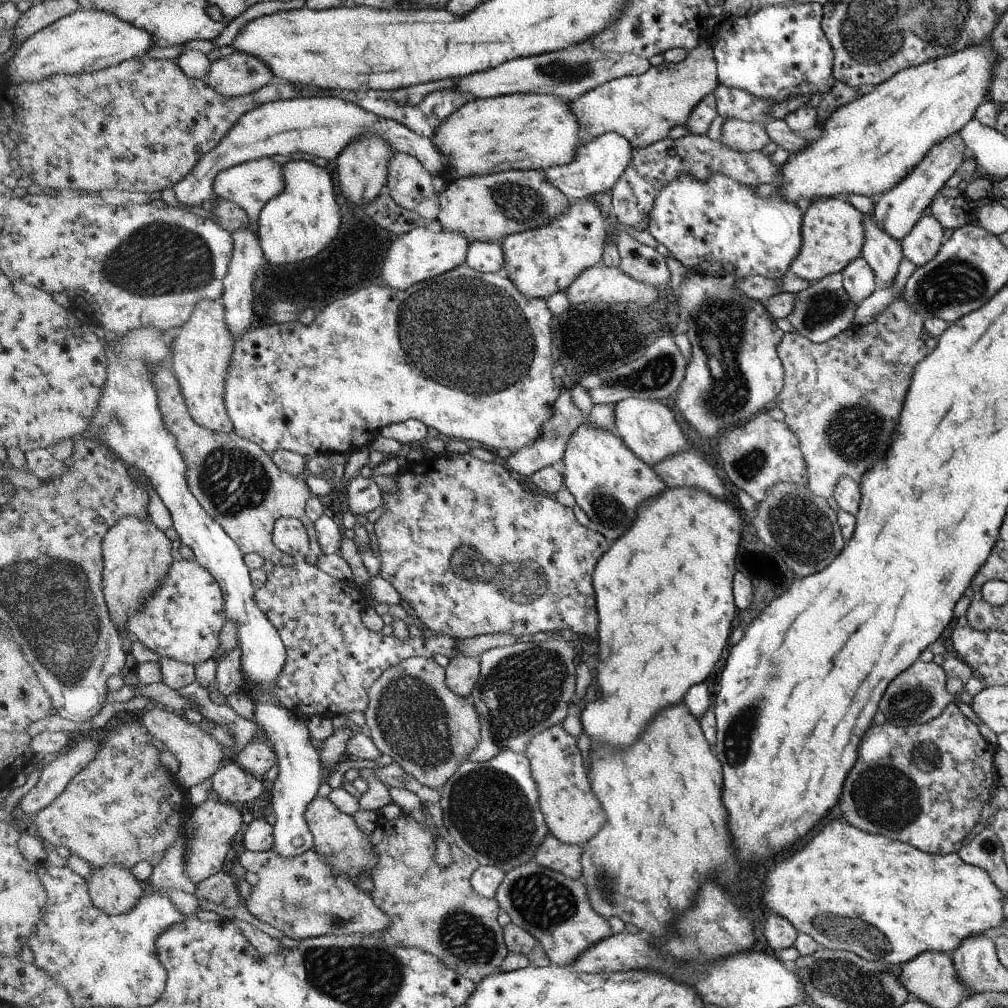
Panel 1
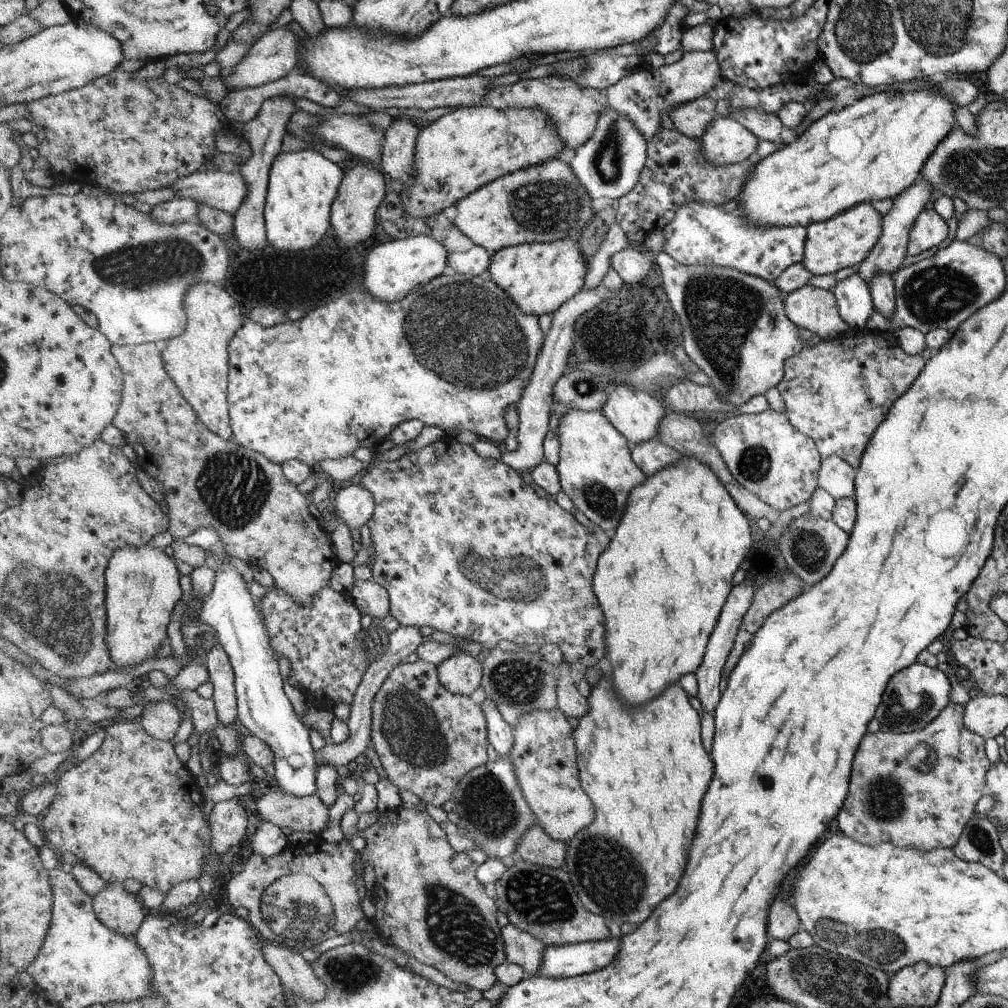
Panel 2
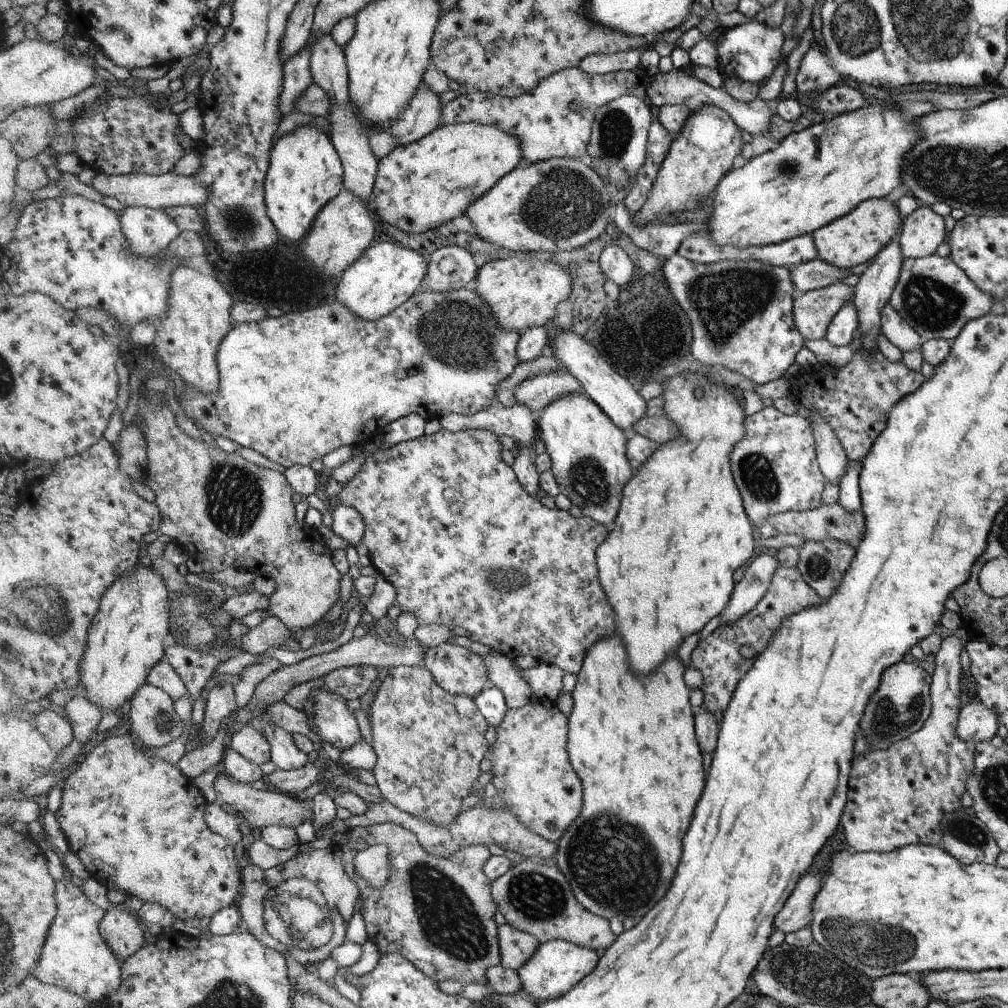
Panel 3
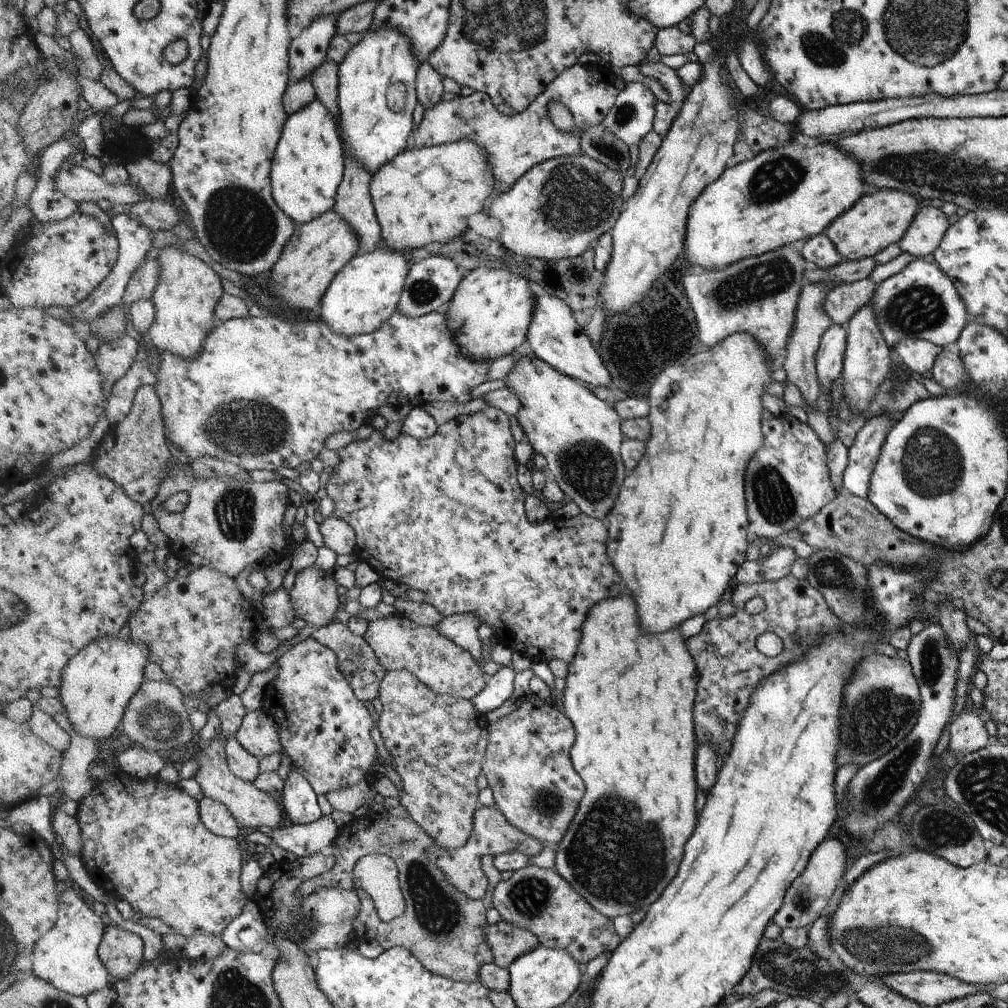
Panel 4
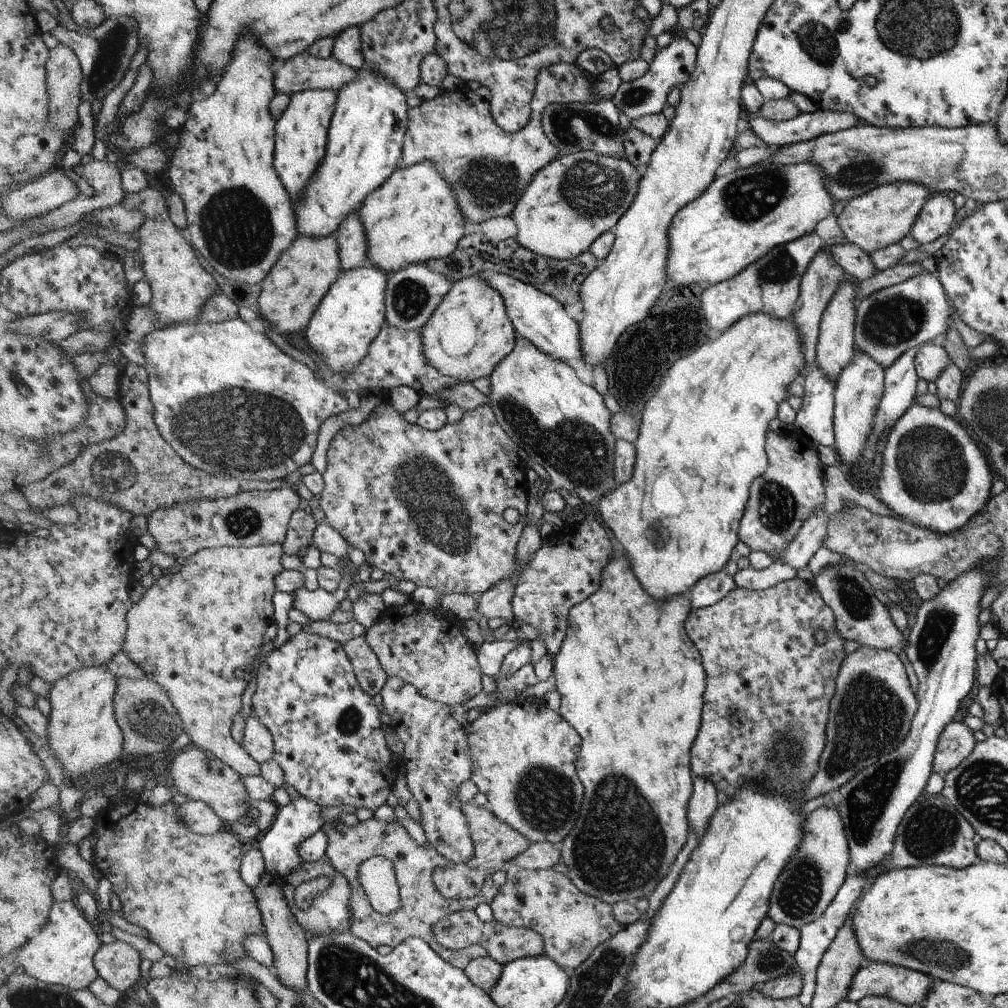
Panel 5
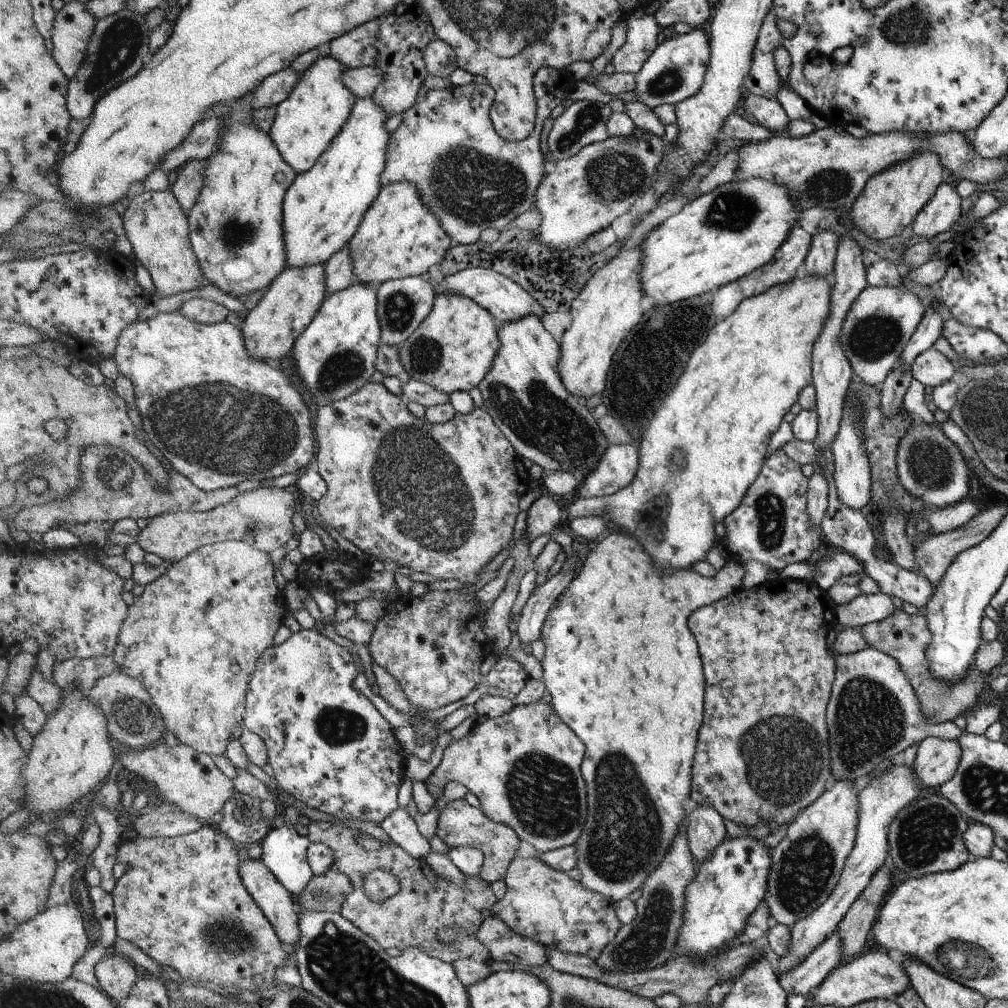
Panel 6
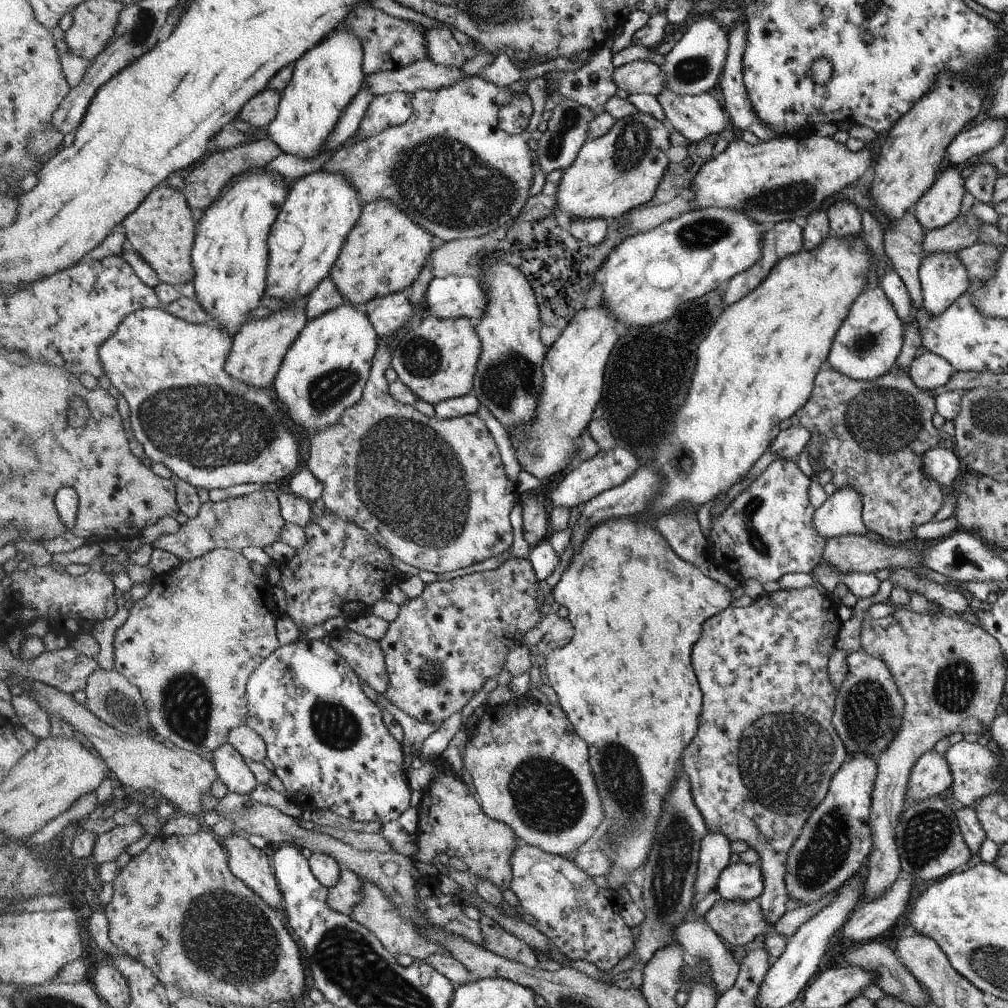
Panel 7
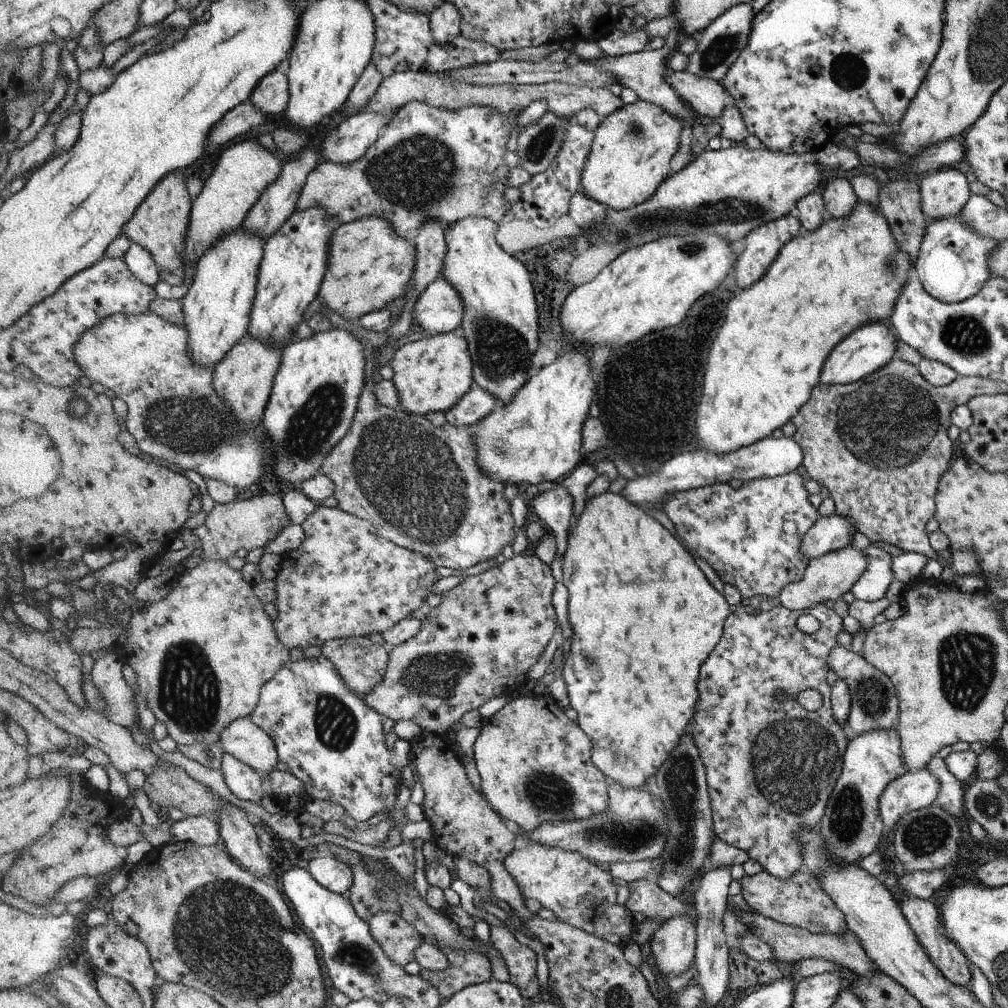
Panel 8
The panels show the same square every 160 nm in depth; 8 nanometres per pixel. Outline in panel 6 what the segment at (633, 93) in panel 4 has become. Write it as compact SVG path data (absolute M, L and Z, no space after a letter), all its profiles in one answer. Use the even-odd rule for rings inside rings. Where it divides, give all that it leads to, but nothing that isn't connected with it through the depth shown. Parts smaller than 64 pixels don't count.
M692 29L691 32L660 41L656 50L635 75L634 92L637 100L653 110L660 104L675 105L694 96L704 84L710 57L710 41L702 29Z

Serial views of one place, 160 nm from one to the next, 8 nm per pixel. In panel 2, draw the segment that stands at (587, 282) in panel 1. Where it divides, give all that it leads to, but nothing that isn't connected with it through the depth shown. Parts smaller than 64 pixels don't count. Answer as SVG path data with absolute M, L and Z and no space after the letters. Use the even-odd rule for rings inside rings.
M597 287L592 290L582 288L577 294L574 294L570 301L560 306L556 312L552 314L552 326L548 334L545 336L545 344L542 346L542 352L538 354L537 366L534 370L533 378L530 378L528 386L526 386L520 402L518 402L518 448L514 452L502 453L499 458L500 462L506 463L513 470L519 472L531 471L538 464L545 461L543 456L543 443L546 434L549 432L550 416L554 410L554 384L556 380L560 380L567 368L568 358L572 354L573 347L572 337L574 326L578 320L586 316L592 316L590 312L598 308L602 308L602 303L608 297L601 297L597 292Z

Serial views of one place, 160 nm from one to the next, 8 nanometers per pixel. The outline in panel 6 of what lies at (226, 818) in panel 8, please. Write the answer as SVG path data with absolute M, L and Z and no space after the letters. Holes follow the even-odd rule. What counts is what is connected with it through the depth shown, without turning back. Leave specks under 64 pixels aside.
M247 857L241 862L241 879L245 883L245 887L254 899L257 899L257 905L262 907L267 918L277 931L279 938L286 941L287 945L294 948L299 937L300 918L296 904L293 899L293 894L286 890L286 887L275 876L273 871L266 866L263 858Z

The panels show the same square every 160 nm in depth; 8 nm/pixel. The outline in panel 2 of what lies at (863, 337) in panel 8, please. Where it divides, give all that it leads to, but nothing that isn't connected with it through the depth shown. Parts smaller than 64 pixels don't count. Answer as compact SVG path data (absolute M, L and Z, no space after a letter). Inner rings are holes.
M954 240L946 248L934 251L916 264L899 269L894 274L896 310L892 318L884 318L877 311L872 313L864 328L871 332L892 335L905 327L918 329L926 335L942 328L954 333L982 306L998 300L1006 290L1006 274L1002 258L984 250L970 240Z

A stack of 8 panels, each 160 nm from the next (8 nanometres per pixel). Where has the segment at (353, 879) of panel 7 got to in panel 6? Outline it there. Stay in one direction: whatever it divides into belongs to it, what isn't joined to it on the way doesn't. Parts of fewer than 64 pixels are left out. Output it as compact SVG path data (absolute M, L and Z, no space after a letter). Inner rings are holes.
M330 869L323 875L313 875L300 896L293 896L296 907L310 911L338 913L345 898L353 891L350 879L340 871Z

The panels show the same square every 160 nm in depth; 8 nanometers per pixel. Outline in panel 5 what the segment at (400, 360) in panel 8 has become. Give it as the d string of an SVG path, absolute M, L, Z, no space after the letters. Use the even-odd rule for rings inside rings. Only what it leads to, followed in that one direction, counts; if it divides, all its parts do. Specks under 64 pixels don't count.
M472 275L452 284L436 312L429 318L421 332L421 350L425 361L440 374L453 378L458 383L472 383L476 378L490 376L493 370L513 349L518 334L514 330L509 315L506 314L505 301L483 278Z

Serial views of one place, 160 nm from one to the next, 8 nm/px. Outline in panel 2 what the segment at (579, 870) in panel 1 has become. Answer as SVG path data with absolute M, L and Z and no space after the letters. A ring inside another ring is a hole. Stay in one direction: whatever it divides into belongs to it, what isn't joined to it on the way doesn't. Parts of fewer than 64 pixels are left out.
M530 826L522 842L518 842L517 859L542 867L564 868L568 861L568 844L550 838L539 826Z

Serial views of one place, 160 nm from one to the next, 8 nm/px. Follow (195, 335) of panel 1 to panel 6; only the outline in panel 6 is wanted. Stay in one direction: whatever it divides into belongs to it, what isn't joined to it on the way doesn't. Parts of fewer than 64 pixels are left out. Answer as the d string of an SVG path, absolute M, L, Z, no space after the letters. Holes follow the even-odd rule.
M172 190L145 191L129 201L124 227L134 246L137 258L153 274L158 294L171 296L183 291L202 288L210 282L194 250L190 213Z

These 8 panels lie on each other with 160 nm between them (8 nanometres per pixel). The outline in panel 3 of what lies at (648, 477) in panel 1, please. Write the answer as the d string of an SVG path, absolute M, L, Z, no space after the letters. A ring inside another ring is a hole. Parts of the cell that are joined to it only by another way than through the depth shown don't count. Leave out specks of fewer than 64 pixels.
M568 394L550 402L544 410L537 415L539 439L546 445L546 453L552 460L551 472L560 493L564 494L573 506L577 506L582 515L608 526L616 520L620 500L624 497L625 486L633 478L633 466L628 458L629 434L622 431L596 403L584 394Z

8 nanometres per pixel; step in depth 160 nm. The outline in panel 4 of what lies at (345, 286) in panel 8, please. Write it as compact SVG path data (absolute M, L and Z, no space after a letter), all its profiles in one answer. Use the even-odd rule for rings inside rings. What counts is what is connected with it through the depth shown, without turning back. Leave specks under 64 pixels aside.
M472 141L402 150L372 174L370 187L382 243L402 253L462 236L469 219L483 210L494 192L488 154Z

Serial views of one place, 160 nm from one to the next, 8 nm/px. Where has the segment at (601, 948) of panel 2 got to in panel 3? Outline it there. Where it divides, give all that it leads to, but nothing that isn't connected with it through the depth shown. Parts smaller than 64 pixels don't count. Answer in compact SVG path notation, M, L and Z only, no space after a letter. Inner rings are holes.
M554 939L538 946L536 953L520 968L522 993L531 1001L546 1002L564 996L572 986L577 986L588 974L593 973L601 960L602 952L577 946L563 939Z

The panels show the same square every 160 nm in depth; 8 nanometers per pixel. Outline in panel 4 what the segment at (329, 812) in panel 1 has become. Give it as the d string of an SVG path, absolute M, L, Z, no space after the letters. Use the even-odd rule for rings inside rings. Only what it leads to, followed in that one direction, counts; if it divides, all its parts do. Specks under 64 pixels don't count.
M220 734L210 741L211 745L204 750L204 754L198 756L202 768L196 776L196 780L201 785L205 797L211 797L226 804L230 808L232 817L242 829L274 829L285 824L285 813L280 800L268 795L265 791L258 790L253 782L242 780L233 774L226 751L228 739L226 734Z

